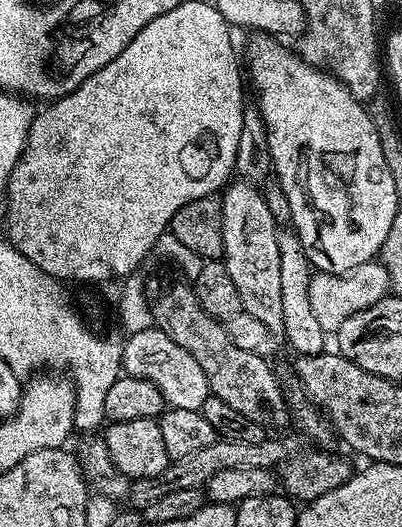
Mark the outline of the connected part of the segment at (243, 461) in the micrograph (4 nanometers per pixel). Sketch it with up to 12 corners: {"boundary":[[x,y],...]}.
{"boundary":[[217,439],[132,480],[129,505],[142,511],[169,491],[203,489],[229,467],[274,470],[283,441]]}

